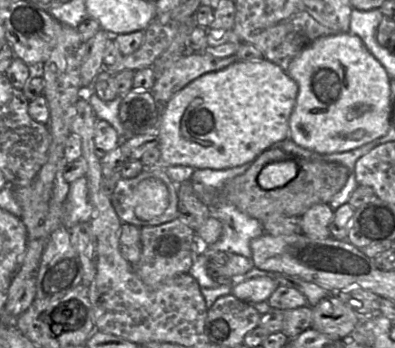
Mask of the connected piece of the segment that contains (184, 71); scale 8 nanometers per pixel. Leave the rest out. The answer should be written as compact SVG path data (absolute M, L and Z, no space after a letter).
M210 54L184 55L158 76L151 90L158 113L162 117L169 100L193 80L206 73L222 70L237 61L239 59L236 54L229 57L214 57Z

